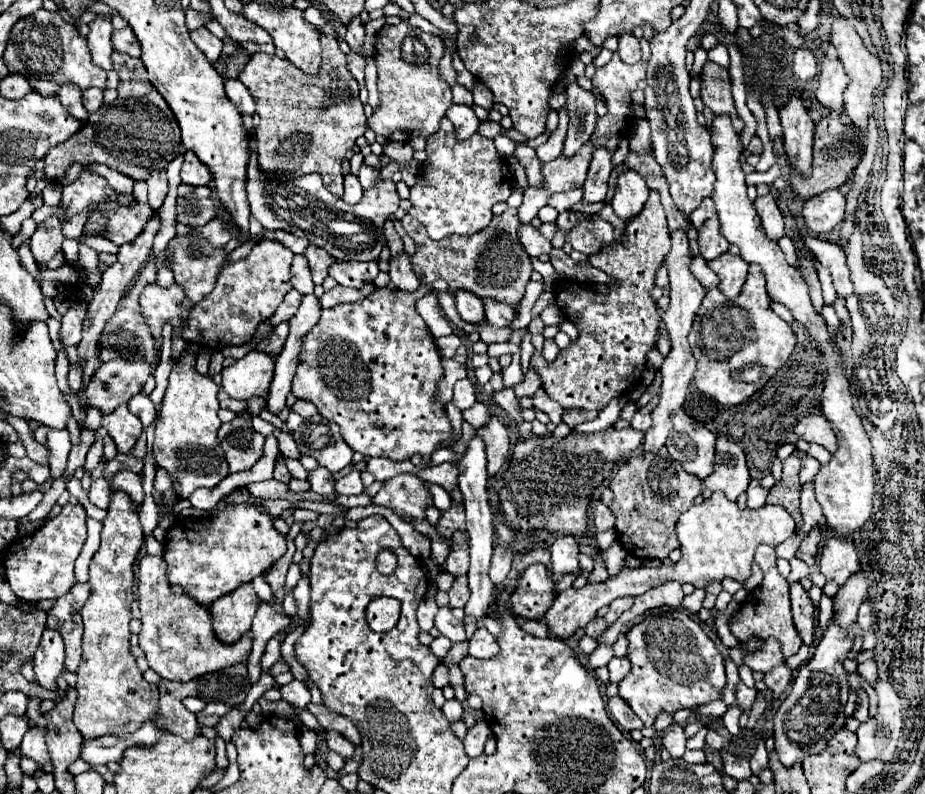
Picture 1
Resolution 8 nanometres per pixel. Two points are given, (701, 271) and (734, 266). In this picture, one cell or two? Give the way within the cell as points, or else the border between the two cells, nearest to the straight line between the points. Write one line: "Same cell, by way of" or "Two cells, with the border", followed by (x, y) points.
Two cells, with the border (708, 261), (709, 268), (711, 268), (711, 270), (713, 270), (713, 272), (718, 276), (719, 285), (717, 287)

